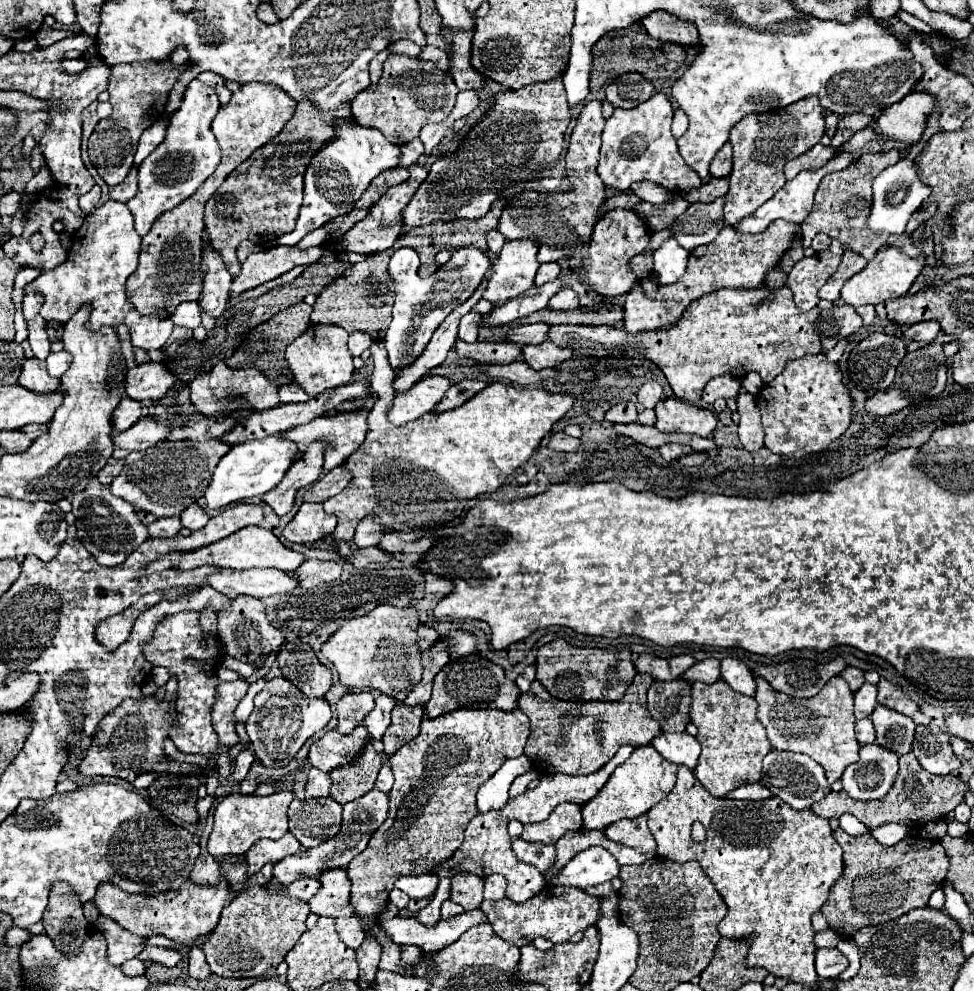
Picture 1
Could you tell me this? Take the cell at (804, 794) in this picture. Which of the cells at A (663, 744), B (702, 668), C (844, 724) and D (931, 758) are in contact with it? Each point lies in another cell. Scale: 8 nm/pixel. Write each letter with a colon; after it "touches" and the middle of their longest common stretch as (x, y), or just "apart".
A: apart
B: apart
C: touches (806, 755)
D: apart

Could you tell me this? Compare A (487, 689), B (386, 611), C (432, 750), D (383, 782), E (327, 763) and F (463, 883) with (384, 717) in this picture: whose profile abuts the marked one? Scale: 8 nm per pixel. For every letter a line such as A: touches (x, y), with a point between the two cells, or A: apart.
A: apart
B: touches (389, 697)
C: apart
D: apart
E: touches (367, 730)
F: apart

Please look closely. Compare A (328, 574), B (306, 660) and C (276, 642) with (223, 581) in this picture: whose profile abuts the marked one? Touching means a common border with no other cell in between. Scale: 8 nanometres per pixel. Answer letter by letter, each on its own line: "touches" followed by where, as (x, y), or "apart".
A: touches (295, 578)
B: apart
C: touches (246, 595)

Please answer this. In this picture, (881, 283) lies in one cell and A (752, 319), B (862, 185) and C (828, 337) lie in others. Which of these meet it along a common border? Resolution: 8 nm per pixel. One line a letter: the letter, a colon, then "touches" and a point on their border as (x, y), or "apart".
A: apart
B: touches (876, 253)
C: touches (847, 303)

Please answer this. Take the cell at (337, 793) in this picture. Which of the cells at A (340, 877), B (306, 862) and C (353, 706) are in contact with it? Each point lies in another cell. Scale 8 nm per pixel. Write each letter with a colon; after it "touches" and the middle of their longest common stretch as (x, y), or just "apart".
A: apart
B: touches (358, 797)
C: apart

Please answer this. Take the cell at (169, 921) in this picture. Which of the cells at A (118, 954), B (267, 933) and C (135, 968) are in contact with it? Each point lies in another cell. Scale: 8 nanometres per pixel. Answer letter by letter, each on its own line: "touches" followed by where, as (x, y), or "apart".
A: touches (122, 926)
B: touches (220, 914)
C: apart

